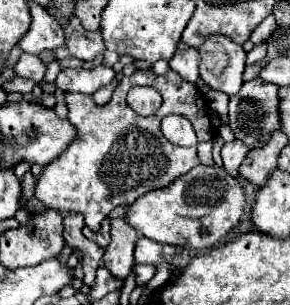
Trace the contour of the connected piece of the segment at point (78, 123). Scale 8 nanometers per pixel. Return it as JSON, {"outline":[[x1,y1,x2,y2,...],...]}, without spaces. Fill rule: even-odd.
{"outline":[[137,69,133,75,123,77,111,101,103,107,93,103,91,95,65,93,69,107,67,119,79,129,77,139,69,149,43,167,37,179,35,197,47,207,65,213,81,213,91,231,99,231,101,221,121,203,133,203,137,197,169,185,173,179,185,175,199,163,197,147,179,147,167,143,161,135,161,119,177,113,187,117,197,133,199,143,213,139,209,109,195,83,185,81,175,71,157,77,151,71],[135,85,149,85,163,97,161,109,153,117,141,117,127,105,127,91]]}

